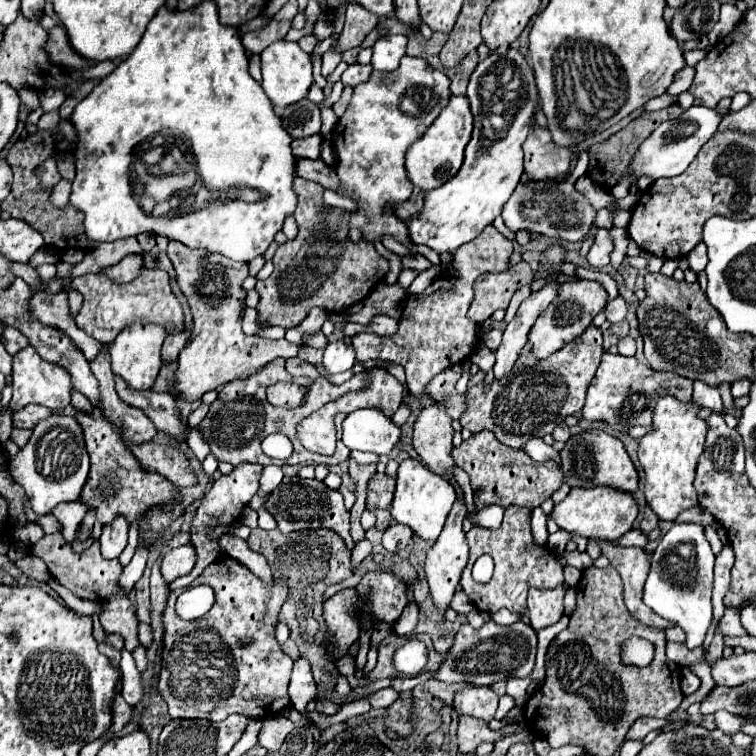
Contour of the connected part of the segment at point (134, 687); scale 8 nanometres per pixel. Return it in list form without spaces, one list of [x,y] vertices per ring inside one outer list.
[[[121,651],[121,663],[119,663],[121,675],[123,675],[123,697],[131,707],[137,707],[143,699],[143,681],[141,681],[141,673],[135,667],[135,659],[129,651]]]

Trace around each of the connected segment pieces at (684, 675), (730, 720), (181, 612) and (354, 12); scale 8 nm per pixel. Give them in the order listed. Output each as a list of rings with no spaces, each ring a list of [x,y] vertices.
[[[687,667],[682,668],[681,670],[681,690],[684,695],[690,695],[699,689],[701,685],[700,679]]]
[[[725,711],[715,713],[715,721],[717,721],[717,729],[725,731],[727,735],[733,735],[733,733],[741,731],[741,727],[743,727],[745,723],[749,723],[747,719],[737,719],[737,715],[729,715],[729,713],[725,713]]]
[[[209,585],[187,587],[177,597],[177,615],[181,619],[199,619],[203,617],[215,603],[215,593]]]
[[[349,3],[345,11],[345,27],[337,39],[337,45],[333,45],[339,53],[345,53],[357,45],[363,43],[363,39],[377,27],[379,17],[365,11],[363,7],[357,7],[357,3]]]

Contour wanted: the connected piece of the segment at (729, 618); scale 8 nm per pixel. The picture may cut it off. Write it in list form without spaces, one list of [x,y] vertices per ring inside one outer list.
[[[725,609],[725,615],[719,621],[719,629],[723,629],[725,635],[747,635],[747,631],[739,623],[739,611],[735,609]]]

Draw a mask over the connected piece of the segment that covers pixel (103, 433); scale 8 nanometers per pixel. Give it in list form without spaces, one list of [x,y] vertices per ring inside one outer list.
[[[77,415],[77,421],[83,427],[87,451],[91,457],[91,471],[81,491],[81,503],[89,509],[95,509],[97,521],[105,527],[115,521],[115,517],[123,515],[129,523],[139,521],[149,509],[157,505],[177,505],[181,501],[181,493],[177,487],[165,483],[161,475],[151,471],[141,471],[141,465],[121,447],[121,439],[117,439],[117,431],[105,423],[101,417],[93,415]]]

